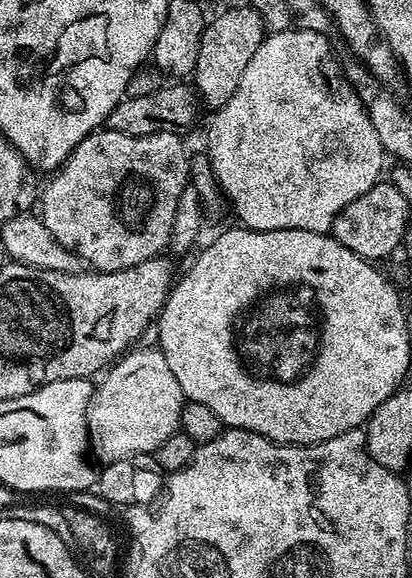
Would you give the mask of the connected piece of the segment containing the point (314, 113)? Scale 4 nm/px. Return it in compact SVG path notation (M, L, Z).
M292 28L276 34L268 33L264 37L261 48L253 52L253 60L249 60L249 68L245 68L245 76L241 76L241 84L237 84L237 92L229 96L229 100L219 110L214 111L211 127L207 130L206 157L211 159L211 171L215 173L215 183L219 185L222 197L231 201L235 214L248 230L308 230L318 234L326 234L331 229L333 220L345 208L345 204L353 204L357 196L365 196L369 188L373 188L384 177L383 158L385 151L381 144L381 136L377 136L377 128L373 128L373 120L369 120L363 101L356 96L354 90L343 76L341 62L335 59L331 51L332 39L321 32L309 32Z

